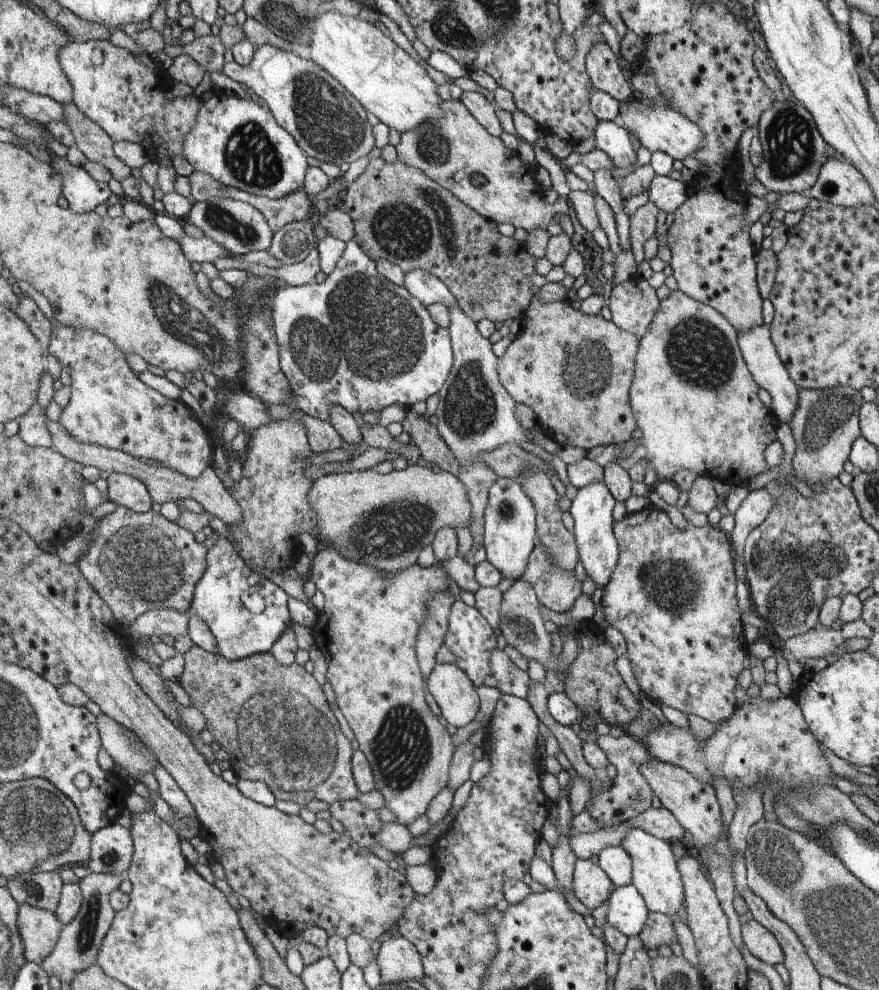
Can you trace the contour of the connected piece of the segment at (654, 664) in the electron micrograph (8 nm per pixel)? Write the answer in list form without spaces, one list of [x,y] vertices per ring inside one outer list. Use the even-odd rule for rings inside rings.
[[[652,505],[644,507],[636,513],[628,513],[622,520],[615,524],[616,538],[619,543],[619,560],[615,570],[611,574],[610,582],[602,588],[598,596],[605,618],[609,624],[616,627],[624,635],[627,644],[627,655],[630,659],[636,680],[648,698],[660,706],[671,706],[677,708],[687,715],[698,715],[704,720],[714,724],[727,721],[736,710],[736,680],[738,674],[744,668],[744,658],[746,658],[746,640],[742,634],[742,620],[740,620],[740,610],[736,604],[736,578],[734,578],[734,558],[732,558],[732,546],[726,534],[722,534],[714,524],[708,523],[706,526],[693,525],[688,523],[685,529],[678,528],[671,521],[671,517],[661,508]]]

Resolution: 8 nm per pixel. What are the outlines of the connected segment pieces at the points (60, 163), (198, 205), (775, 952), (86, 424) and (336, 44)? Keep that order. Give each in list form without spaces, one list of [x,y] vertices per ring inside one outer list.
[[[53,156],[53,167],[63,178],[62,193],[68,200],[72,212],[91,213],[96,206],[110,198],[108,183],[98,182],[84,167],[74,166],[67,158]]]
[[[214,197],[204,202],[192,202],[191,211],[186,216],[186,220],[201,228],[206,237],[238,255],[268,250],[273,241],[274,231],[263,213],[251,204],[232,198]]]
[[[749,919],[741,926],[741,937],[752,956],[766,964],[780,964],[784,960],[783,949],[778,939],[756,919]]]
[[[58,325],[51,332],[48,352],[56,356],[63,367],[72,368],[70,402],[61,409],[58,424],[76,441],[122,451],[137,459],[153,458],[192,478],[198,478],[210,464],[210,442],[198,420],[190,420],[188,405],[182,404],[181,398],[168,400],[166,396],[160,396],[160,392],[140,382],[124,362],[124,353],[111,338],[90,329]]]
[[[338,12],[312,14],[314,20],[309,22],[312,30],[311,59],[334,76],[381,123],[403,133],[444,116],[438,84],[412,56],[408,56],[376,26]]]

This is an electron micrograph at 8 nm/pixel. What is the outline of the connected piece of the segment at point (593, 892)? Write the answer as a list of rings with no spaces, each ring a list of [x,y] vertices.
[[[578,859],[572,881],[573,894],[584,904],[594,910],[610,897],[613,882],[607,871],[590,859]]]

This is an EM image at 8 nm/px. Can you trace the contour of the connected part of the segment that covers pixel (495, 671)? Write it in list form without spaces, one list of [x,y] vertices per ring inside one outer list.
[[[496,647],[491,650],[490,665],[491,675],[496,678],[496,688],[502,695],[514,695],[523,699],[527,697],[531,678],[527,671],[509,659],[504,649]]]

